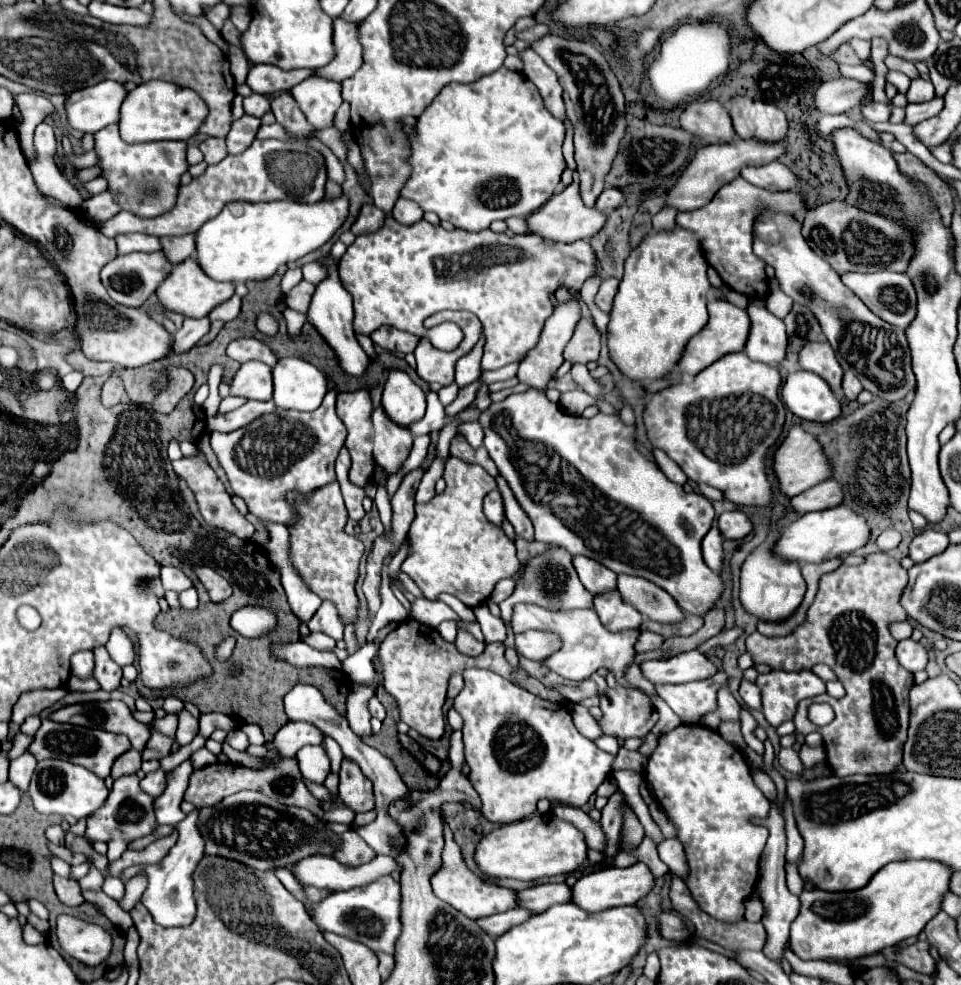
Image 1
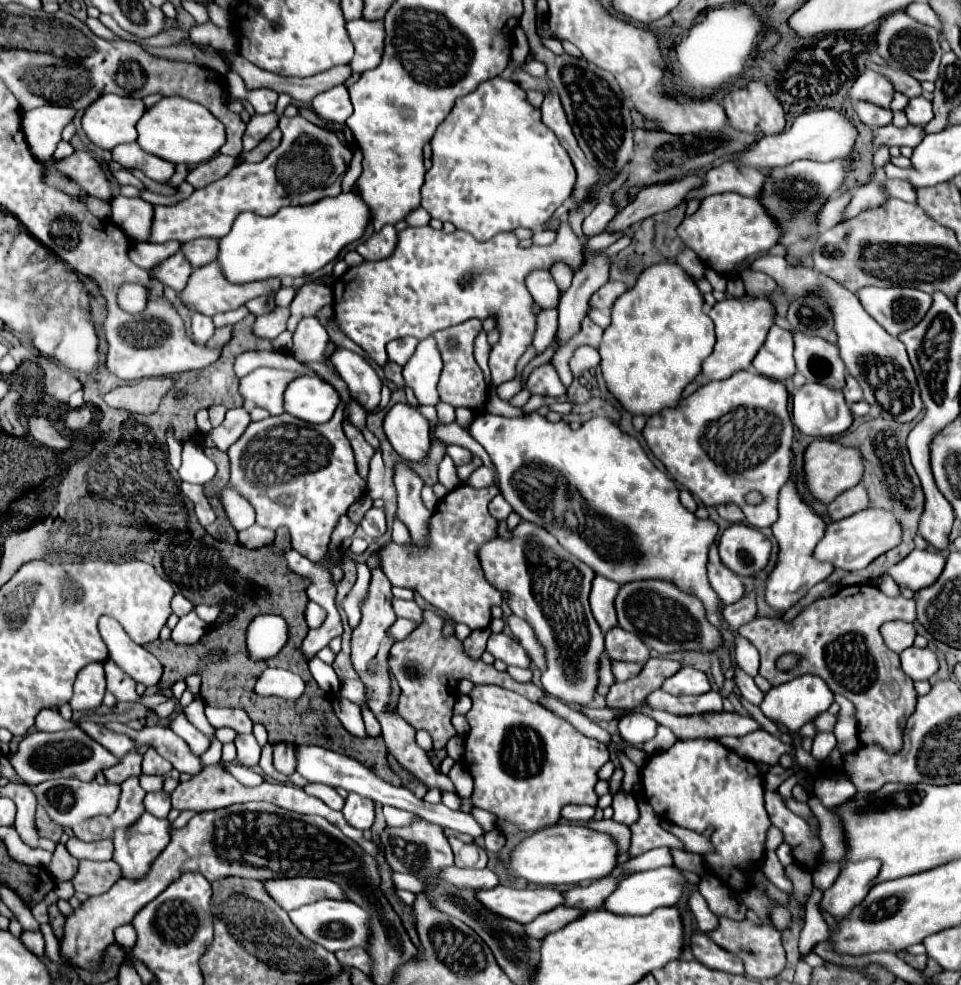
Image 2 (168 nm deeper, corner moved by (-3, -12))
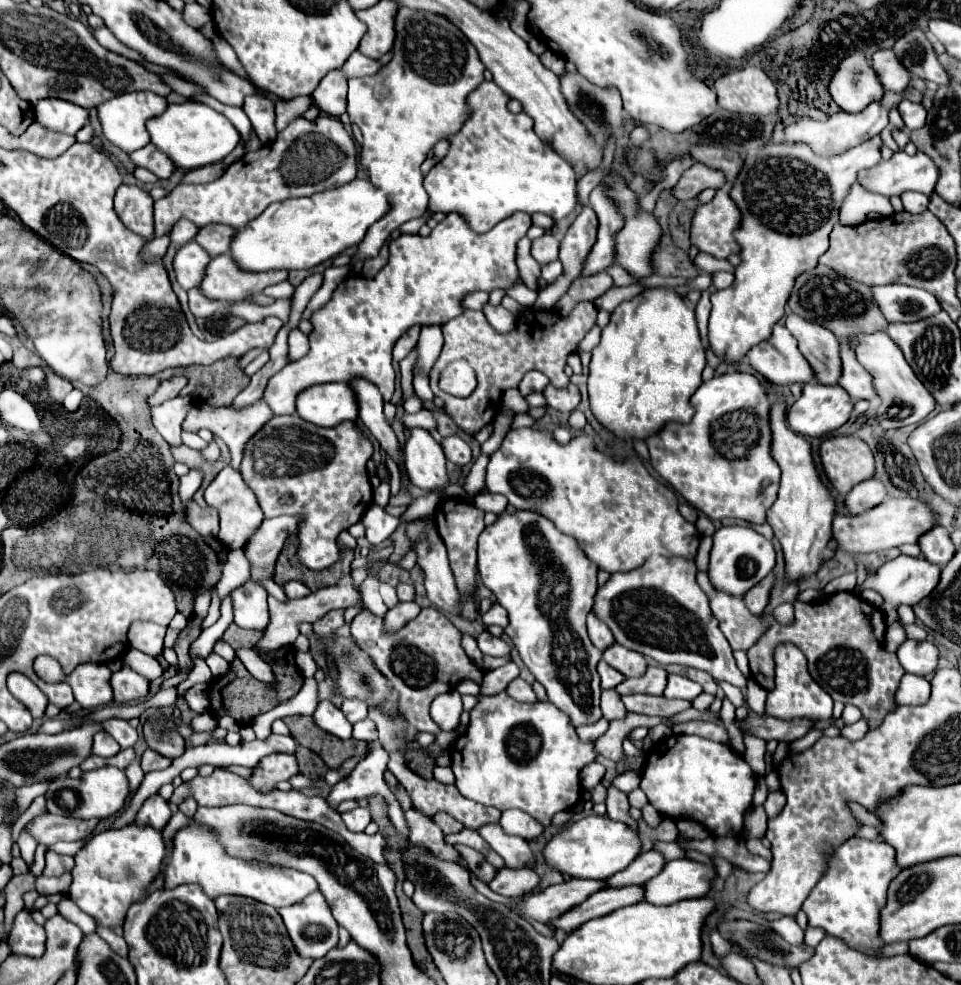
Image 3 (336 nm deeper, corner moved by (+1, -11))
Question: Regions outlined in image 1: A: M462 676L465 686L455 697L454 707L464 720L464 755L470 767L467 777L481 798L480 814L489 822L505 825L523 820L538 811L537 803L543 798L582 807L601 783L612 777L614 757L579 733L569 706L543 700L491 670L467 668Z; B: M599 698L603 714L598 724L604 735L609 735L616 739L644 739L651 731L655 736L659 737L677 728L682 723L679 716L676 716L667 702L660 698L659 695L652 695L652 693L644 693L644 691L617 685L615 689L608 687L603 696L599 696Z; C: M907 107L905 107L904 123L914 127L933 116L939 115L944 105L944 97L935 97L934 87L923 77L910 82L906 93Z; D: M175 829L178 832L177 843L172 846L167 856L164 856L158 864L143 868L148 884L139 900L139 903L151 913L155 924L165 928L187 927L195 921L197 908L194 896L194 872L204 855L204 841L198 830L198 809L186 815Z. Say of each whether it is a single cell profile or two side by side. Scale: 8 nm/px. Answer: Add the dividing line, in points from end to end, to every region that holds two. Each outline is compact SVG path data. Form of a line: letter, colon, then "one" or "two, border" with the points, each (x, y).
A: one
B: two, border (646, 693), (647, 699), (657, 713), (657, 720), (653, 724), (652, 730)
C: two, border (935, 97), (926, 101), (908, 103)
D: one

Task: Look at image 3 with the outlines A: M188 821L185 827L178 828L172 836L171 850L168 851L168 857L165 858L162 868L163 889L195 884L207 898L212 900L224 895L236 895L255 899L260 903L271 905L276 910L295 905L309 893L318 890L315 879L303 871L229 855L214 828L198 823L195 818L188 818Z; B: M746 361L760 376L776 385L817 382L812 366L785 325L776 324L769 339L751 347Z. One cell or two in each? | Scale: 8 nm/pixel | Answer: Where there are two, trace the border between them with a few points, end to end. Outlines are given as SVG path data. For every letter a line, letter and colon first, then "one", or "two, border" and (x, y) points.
A: one
B: one

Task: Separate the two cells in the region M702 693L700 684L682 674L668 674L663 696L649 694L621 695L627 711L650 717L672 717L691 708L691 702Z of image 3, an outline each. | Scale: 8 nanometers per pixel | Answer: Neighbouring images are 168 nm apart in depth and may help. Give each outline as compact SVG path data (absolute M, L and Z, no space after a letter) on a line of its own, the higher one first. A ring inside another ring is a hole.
M668 674L667 686L663 696L668 699L683 699L692 702L693 699L698 697L701 693L701 685L688 679L688 677L685 677L682 674Z
M629 694L621 695L620 699L629 712L663 719L691 708L691 701L657 695Z

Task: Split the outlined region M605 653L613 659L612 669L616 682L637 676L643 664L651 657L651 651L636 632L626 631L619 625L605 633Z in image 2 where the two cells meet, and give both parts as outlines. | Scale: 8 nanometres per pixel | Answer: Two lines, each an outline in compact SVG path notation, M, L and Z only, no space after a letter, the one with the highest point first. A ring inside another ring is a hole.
M619 625L607 629L605 633L605 653L613 661L640 662L645 664L651 657L651 651L636 632L626 631Z
M612 661L612 669L616 682L623 682L637 676L642 671L643 665L640 662Z

